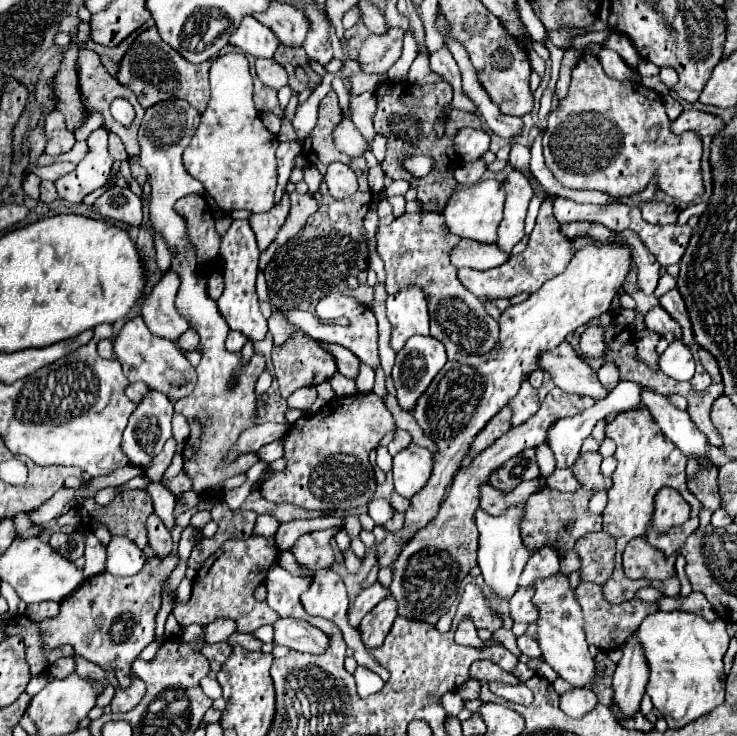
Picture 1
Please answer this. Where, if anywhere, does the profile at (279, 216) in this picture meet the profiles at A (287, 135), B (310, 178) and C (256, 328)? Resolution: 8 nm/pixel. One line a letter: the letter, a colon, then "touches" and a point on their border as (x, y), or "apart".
A: apart
B: apart
C: touches (254, 235)

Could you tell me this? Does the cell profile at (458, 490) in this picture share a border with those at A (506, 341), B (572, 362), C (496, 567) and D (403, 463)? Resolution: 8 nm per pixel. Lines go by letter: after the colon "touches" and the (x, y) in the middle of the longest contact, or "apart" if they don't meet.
A: touches (417, 532)
B: touches (576, 393)
C: touches (478, 535)
D: apart

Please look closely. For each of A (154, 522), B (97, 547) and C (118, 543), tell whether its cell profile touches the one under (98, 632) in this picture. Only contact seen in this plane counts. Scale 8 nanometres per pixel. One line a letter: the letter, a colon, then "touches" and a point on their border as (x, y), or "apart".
A: touches (159, 557)
B: touches (95, 575)
C: touches (129, 575)

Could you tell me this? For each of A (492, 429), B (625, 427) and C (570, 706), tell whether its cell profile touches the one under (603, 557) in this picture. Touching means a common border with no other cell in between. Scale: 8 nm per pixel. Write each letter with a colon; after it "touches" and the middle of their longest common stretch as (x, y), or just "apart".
A: apart
B: touches (614, 554)
C: apart

